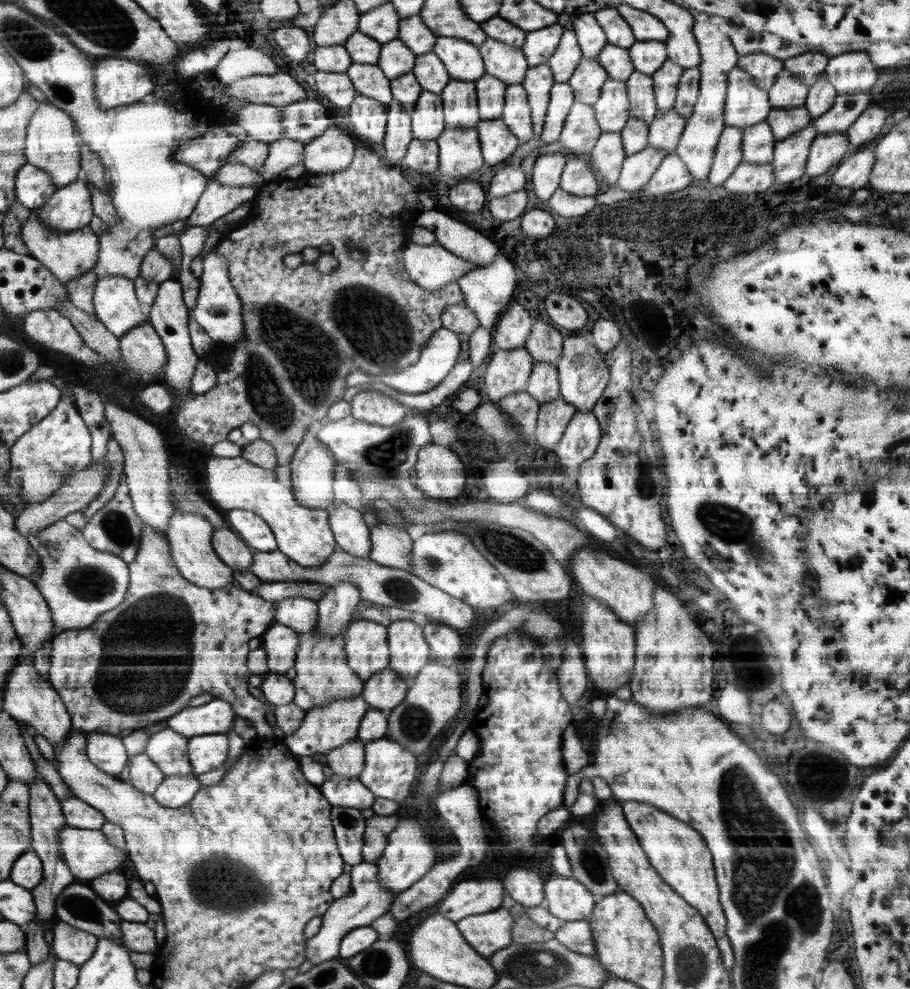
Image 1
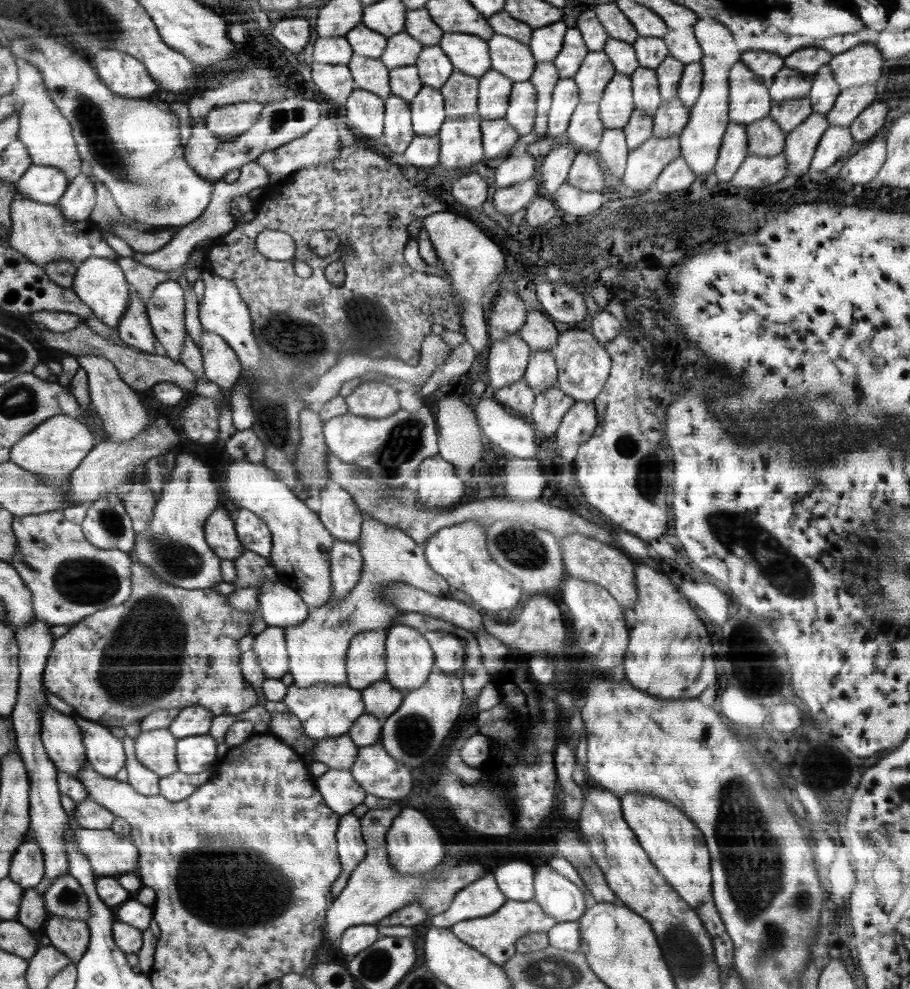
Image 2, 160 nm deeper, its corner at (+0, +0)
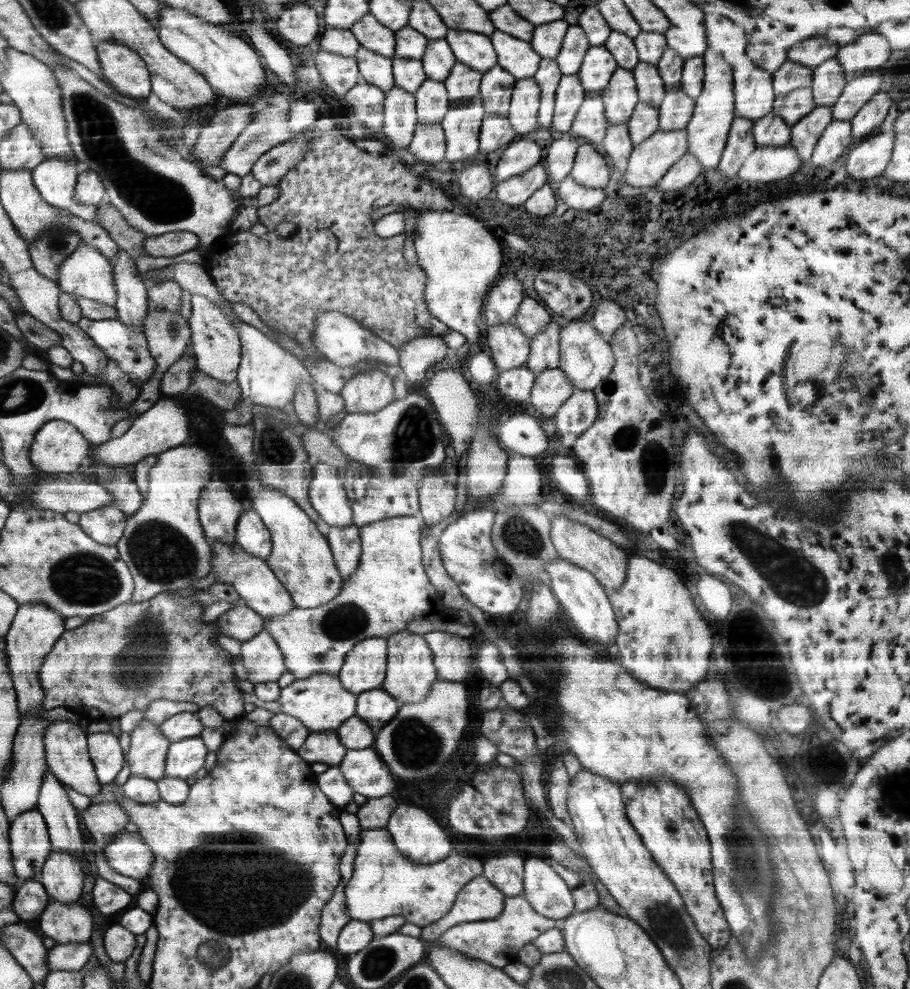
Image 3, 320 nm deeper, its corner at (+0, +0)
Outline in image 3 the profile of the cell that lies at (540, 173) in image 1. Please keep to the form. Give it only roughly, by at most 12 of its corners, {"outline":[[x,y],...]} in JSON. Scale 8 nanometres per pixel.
{"outline":[[554,138],[543,161],[549,183],[571,173],[580,141]]}

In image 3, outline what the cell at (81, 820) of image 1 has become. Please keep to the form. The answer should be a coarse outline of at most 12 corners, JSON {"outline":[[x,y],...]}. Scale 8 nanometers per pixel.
{"outline":[[116,801],[91,804],[84,824],[102,848],[122,834],[129,814]]}

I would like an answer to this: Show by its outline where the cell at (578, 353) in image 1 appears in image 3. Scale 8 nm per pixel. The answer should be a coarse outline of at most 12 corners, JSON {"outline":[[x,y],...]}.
{"outline":[[590,322],[560,329],[559,370],[593,391],[615,356]]}

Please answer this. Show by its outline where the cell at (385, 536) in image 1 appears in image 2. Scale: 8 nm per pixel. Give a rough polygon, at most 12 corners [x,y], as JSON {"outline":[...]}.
{"outline":[[361,524],[361,580],[284,627],[293,684],[348,685],[350,641],[388,632],[381,588],[432,596],[451,586],[406,531]]}

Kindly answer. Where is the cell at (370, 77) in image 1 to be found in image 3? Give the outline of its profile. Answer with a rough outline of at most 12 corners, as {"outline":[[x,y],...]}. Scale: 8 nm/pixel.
{"outline":[[362,46],[354,57],[362,81],[388,92],[393,57]]}

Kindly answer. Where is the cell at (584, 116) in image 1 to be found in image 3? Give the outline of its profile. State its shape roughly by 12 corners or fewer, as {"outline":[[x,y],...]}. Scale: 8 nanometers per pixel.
{"outline":[[602,96],[582,101],[568,135],[599,147],[609,125]]}

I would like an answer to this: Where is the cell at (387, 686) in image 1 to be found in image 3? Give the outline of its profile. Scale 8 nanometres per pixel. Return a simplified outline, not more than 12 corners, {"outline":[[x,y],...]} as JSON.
{"outline":[[384,689],[357,695],[356,716],[377,733],[400,702]]}

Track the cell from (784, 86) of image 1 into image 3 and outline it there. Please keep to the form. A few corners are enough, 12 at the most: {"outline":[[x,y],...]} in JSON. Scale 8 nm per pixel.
{"outline":[[787,60],[772,75],[782,97],[810,87],[813,69]]}

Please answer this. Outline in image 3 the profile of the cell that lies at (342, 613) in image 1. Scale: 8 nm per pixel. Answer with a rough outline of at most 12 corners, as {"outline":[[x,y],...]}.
{"outline":[[358,525],[326,531],[343,580],[361,564]]}

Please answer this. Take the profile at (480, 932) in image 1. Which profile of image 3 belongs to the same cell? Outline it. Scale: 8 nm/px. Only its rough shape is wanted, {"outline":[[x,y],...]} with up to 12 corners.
{"outline":[[522,895],[493,919],[462,922],[435,942],[498,969],[559,922]]}

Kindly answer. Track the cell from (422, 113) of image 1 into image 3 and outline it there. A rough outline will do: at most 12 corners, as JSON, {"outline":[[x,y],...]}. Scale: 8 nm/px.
{"outline":[[443,82],[414,93],[417,119],[438,124],[452,105]]}

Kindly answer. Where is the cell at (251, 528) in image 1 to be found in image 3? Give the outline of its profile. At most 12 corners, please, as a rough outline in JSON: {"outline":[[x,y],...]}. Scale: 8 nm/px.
{"outline":[[250,507],[238,521],[242,550],[263,559],[273,550],[272,532]]}

